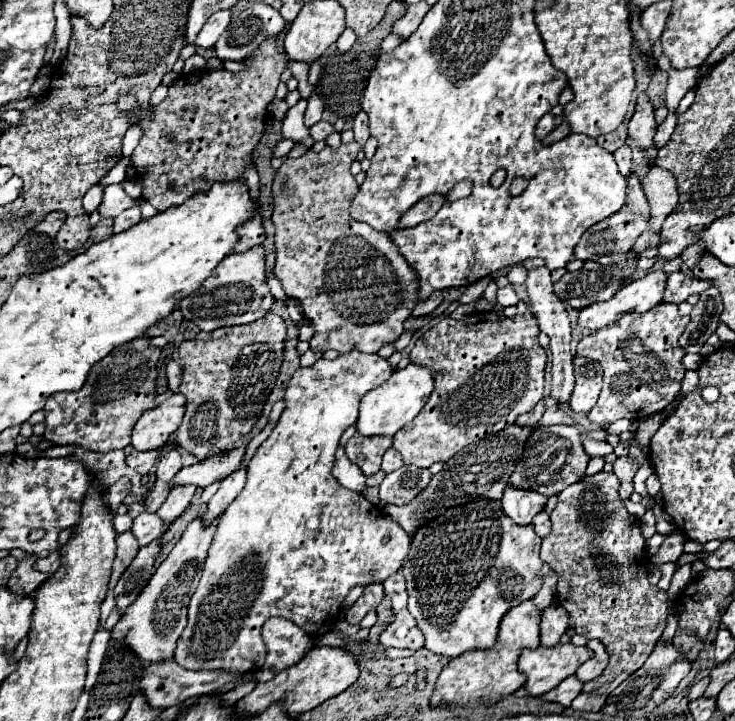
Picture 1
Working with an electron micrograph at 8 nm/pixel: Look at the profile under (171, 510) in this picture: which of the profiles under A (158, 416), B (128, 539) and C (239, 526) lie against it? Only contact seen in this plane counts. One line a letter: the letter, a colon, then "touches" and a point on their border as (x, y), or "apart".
A: apart
B: apart
C: apart

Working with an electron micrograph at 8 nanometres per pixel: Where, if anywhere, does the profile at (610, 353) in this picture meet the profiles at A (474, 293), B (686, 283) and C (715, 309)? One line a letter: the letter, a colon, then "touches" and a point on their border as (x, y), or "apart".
A: apart
B: touches (670, 302)
C: touches (682, 334)

